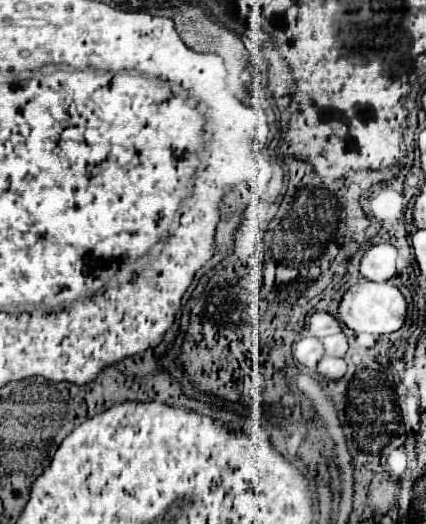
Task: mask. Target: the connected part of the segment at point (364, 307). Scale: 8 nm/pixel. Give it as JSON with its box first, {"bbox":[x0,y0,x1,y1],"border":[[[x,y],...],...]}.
{"bbox":[338,269,406,335],"border":[[[359,269],[359,279],[356,285],[352,285],[340,299],[338,305],[338,321],[344,323],[352,331],[370,331],[374,335],[386,335],[402,327],[404,315],[406,315],[406,301],[392,283],[387,281],[366,281],[361,279]]]}

